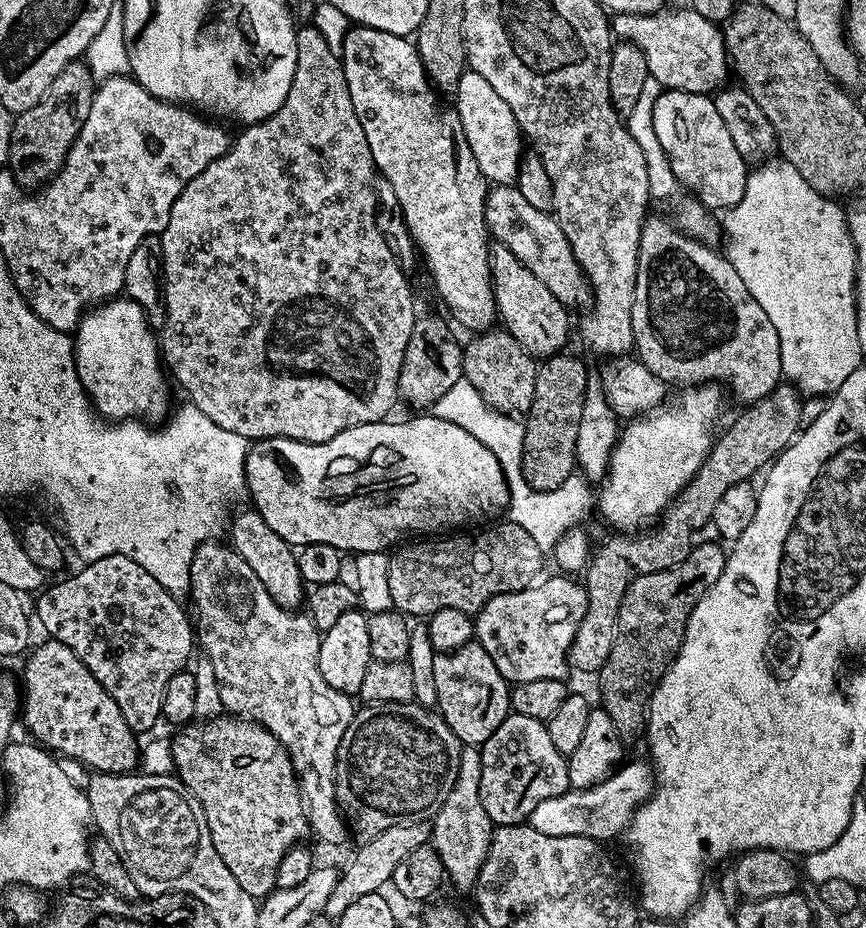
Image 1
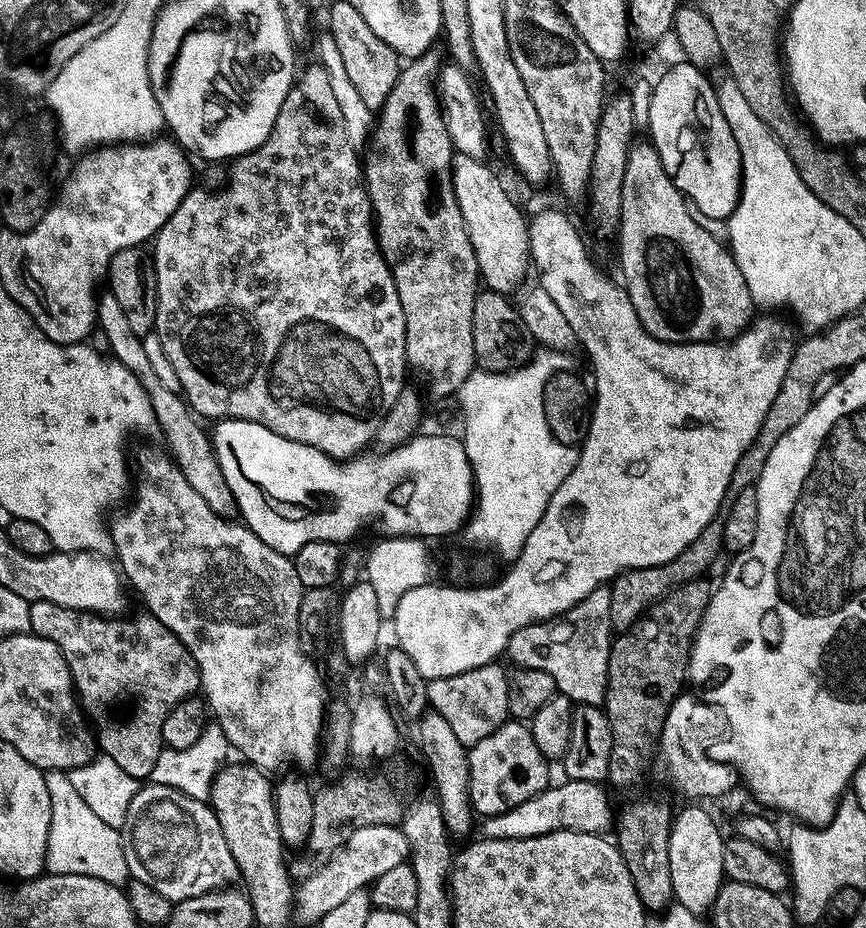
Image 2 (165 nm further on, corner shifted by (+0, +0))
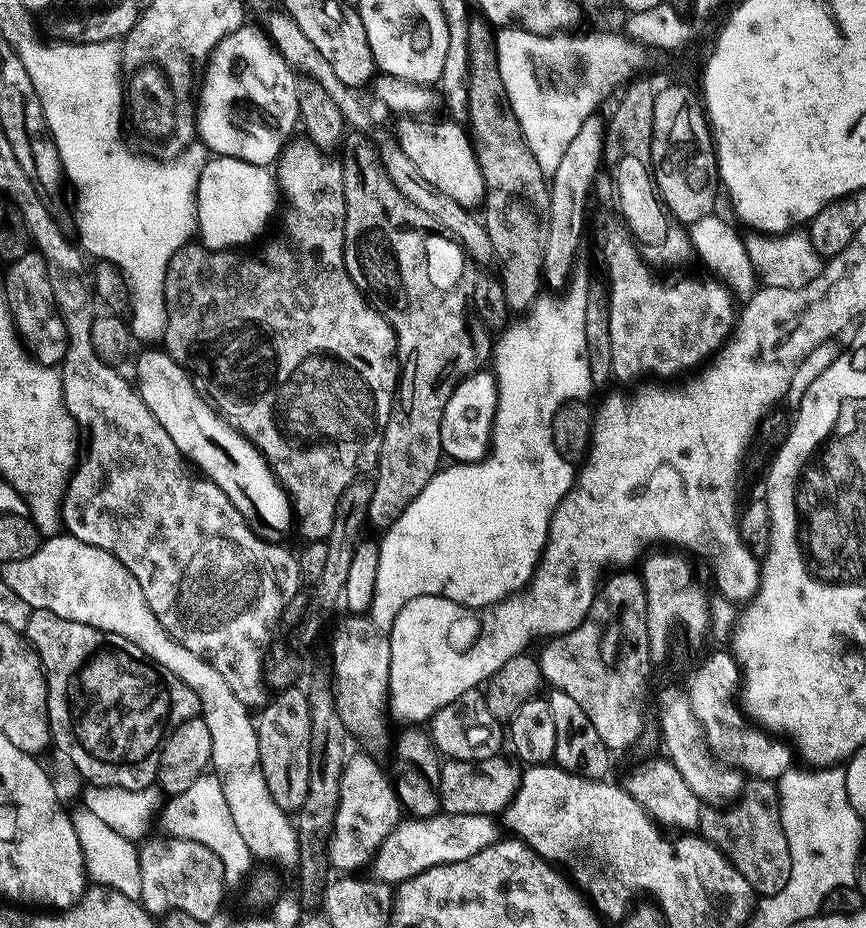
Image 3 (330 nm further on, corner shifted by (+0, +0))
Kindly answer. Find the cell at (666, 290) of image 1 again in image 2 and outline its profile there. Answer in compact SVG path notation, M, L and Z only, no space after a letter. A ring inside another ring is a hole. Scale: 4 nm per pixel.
M650 142L633 143L626 158L618 229L620 272L624 275L622 286L628 291L638 322L642 322L644 329L662 342L723 342L743 332L754 319L752 295L746 286L746 278L742 278L742 270L738 270L736 259L721 241L720 245L710 233L704 232L703 226L690 211L684 195L672 185L666 170L660 165L655 146Z

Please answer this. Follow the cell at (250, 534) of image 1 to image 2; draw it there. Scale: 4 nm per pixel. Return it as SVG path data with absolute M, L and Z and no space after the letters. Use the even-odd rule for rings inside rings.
M101 291L96 305L96 314L98 328L99 331L104 331L104 338L108 342L109 348L107 351L110 353L111 359L126 366L126 370L130 370L130 374L142 382L142 386L150 398L150 406L154 410L156 428L164 435L165 445L163 444L163 447L168 456L176 463L178 470L182 470L186 482L190 482L190 486L194 486L194 490L198 490L198 495L205 500L206 506L210 506L210 510L214 510L214 514L225 518L235 517L237 510L234 496L230 494L230 486L226 486L226 478L222 478L222 470L218 466L218 460L212 450L209 433L200 429L201 421L188 407L188 402L183 395L162 386L162 382L158 382L158 374L154 374L154 369L150 367L150 357L147 356L144 349L143 339L138 334L134 334L134 329L130 326L130 321L126 318L122 306L118 306L118 298L114 298L114 294L110 291Z

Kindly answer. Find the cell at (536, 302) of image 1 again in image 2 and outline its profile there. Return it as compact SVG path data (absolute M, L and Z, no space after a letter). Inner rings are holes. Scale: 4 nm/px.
M457 155L452 162L452 186L458 198L458 210L462 210L462 222L466 222L466 234L470 234L470 246L474 246L483 287L512 294L525 283L524 275L530 272L529 221L526 216L524 220L519 206L508 197L499 178L486 165L484 160Z

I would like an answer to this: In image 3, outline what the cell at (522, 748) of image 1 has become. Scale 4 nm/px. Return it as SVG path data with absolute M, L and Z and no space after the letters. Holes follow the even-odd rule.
M497 754L485 760L449 759L440 766L440 787L438 804L445 812L454 814L486 814L496 816L503 813L520 785L522 768L515 759L503 760Z

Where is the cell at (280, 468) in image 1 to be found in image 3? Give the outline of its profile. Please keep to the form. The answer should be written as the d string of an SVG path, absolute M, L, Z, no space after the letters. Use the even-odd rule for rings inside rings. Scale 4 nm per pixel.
M146 348L136 360L136 391L156 420L162 423L162 428L170 438L174 438L174 446L178 446L180 455L192 460L197 464L199 471L207 479L213 480L234 502L234 506L248 521L249 526L260 534L272 534L268 532L288 532L294 528L294 507L290 499L288 489L277 479L276 472L272 465L264 459L260 451L246 439L237 428L231 428L227 420L212 407L208 401L204 400L198 390L192 385L192 379L188 376L188 371L168 352L160 348Z

